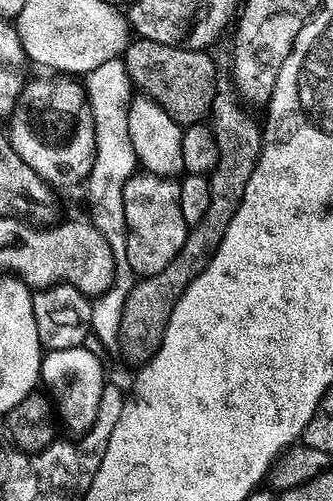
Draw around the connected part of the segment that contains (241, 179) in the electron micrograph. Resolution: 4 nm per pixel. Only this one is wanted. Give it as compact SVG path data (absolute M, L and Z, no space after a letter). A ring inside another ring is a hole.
M216 116L212 117L211 127L217 135L219 158L217 165L208 173L207 214L203 214L203 218L199 218L199 222L190 227L179 254L175 254L175 258L171 258L171 262L167 262L159 274L138 279L137 284L130 287L125 299L117 344L129 364L145 365L157 353L175 302L185 293L197 273L209 265L215 250L219 250L219 242L223 242L223 234L227 234L227 226L231 226L231 218L235 218L239 202L243 202L243 190L247 190L247 182L255 170L257 159L261 157L262 129L258 123L256 126L247 116Z

